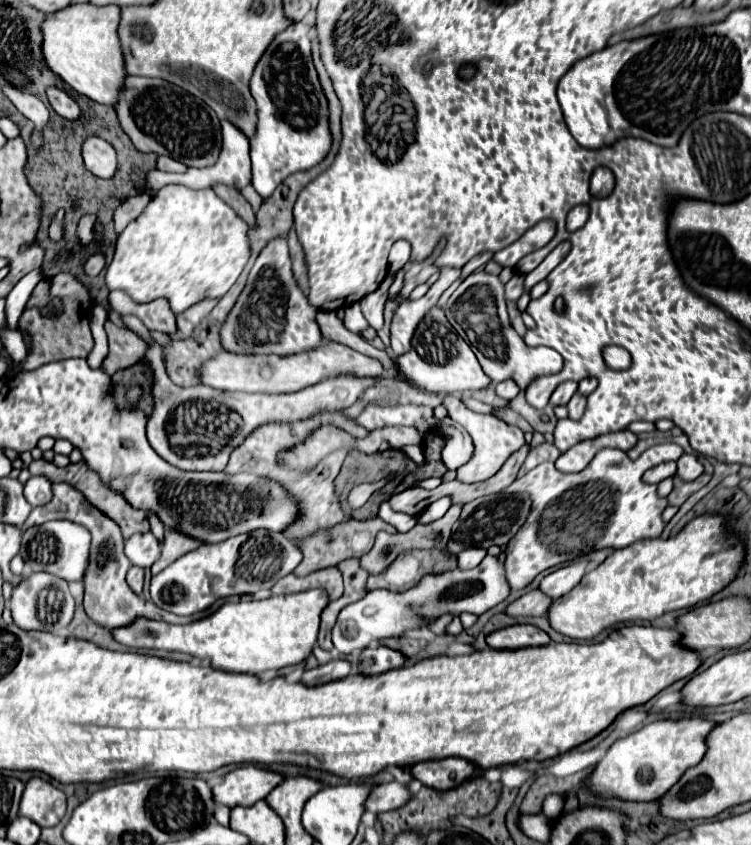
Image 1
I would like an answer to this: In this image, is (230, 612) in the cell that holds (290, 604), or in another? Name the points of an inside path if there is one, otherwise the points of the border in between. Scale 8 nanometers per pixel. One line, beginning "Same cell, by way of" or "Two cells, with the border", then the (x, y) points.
Same cell, by way of (260, 611)

